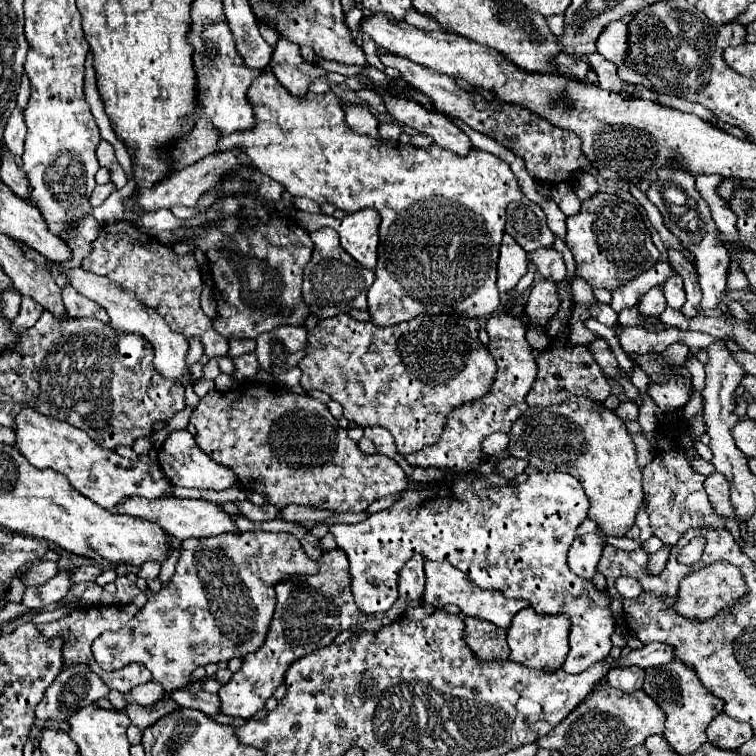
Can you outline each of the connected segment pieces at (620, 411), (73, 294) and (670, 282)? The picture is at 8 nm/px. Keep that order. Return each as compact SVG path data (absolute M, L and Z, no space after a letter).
M623 401L623 403L617 405L615 415L621 417L621 419L637 419L637 411L639 411L639 409L637 409L635 403L631 403L631 401Z
M73 285L63 287L63 303L65 303L69 317L95 317L95 319L105 321L105 323L109 321L103 307L97 305L95 301L91 301L91 299L83 297Z
M673 275L665 281L663 295L665 295L667 305L673 307L673 309L681 309L685 305L685 289L683 289L683 283L681 283L679 275Z

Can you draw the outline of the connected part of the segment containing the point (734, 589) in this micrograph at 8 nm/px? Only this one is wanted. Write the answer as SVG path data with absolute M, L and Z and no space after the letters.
M717 561L709 563L709 567L703 567L699 571L689 573L685 579L679 583L679 593L673 609L683 615L685 619L691 621L709 621L725 611L729 611L733 605L737 605L745 595L749 593L749 587L743 581L743 573L733 567L731 563Z

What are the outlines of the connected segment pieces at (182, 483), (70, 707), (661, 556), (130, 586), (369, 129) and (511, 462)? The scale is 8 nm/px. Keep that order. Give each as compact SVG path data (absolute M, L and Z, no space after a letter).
M173 431L163 447L159 449L159 465L163 469L163 473L167 475L167 479L177 485L177 487L195 487L195 489L213 489L213 491L223 491L227 487L233 487L237 483L235 475L213 463L213 459L209 459L195 443L193 443L193 435L189 431Z
M65 667L47 687L43 701L37 705L35 717L39 721L65 721L79 709L93 705L101 697L107 697L107 693L109 689L105 683L101 683L99 675L95 675L89 667Z
M665 545L661 551L657 551L657 553L651 555L651 559L649 559L649 573L659 575L659 573L665 569L665 563L667 563L667 557L669 557L669 551L671 551L671 547Z
M117 577L115 585L117 585L117 593L115 593L117 603L131 603L133 597L139 595L137 585L131 579L127 579L127 577Z
M343 103L343 111L345 111L345 121L347 121L347 125L349 125L357 135L379 137L379 135L377 135L379 121L377 121L377 117L375 117L367 107L357 105L357 103Z
M503 459L503 461L497 461L497 469L499 469L499 475L503 477L517 477L519 473L523 473L523 469L528 466L527 461L522 459Z

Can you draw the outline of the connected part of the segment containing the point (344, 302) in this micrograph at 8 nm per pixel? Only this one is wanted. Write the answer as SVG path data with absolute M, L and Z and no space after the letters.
M319 229L317 233L311 233L311 239L315 243L315 249L303 275L303 299L307 301L311 313L317 319L323 319L347 313L353 307L367 309L367 291L375 281L375 273L361 267L349 253L341 251L337 233L333 229Z

